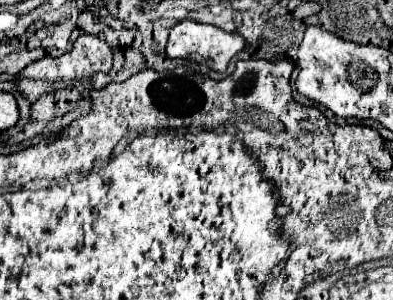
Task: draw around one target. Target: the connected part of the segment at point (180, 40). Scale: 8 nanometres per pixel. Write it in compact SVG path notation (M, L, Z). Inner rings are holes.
M186 19L172 27L166 53L172 59L186 59L186 55L198 55L210 69L224 73L230 59L244 47L246 39L240 33L228 33L216 25Z

